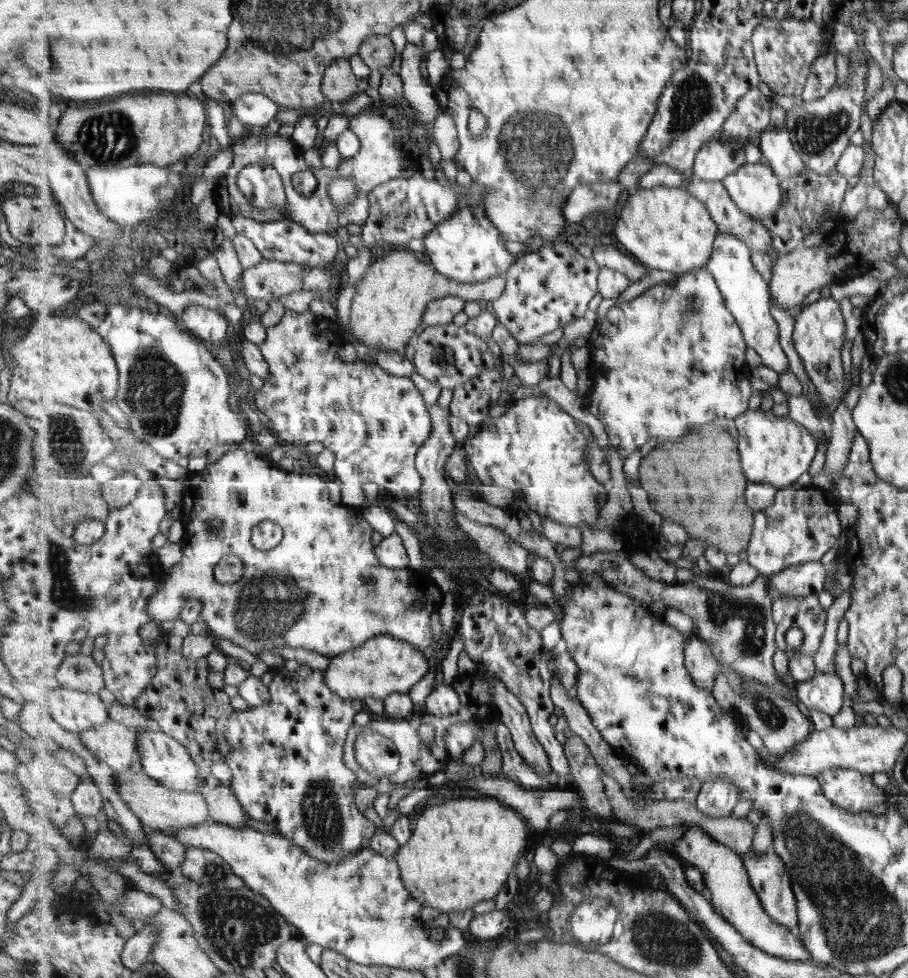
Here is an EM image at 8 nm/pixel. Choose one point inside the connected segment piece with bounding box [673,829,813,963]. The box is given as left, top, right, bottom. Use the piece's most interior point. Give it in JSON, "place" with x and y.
{"place":[728,883]}

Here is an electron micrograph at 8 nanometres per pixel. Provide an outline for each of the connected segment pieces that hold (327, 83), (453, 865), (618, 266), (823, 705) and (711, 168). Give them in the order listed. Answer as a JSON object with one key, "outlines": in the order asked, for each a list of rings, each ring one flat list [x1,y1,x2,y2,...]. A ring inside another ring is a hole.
{"outlines":[[[336,59,328,67,322,91,336,105,353,99,360,92,357,76,348,59]],[[464,795,455,804,433,806,423,812,412,838,399,848,395,857,402,870,403,883,412,896,449,914,495,898,513,870,519,884,517,868,529,832,524,818,496,798,471,800]],[[596,246,593,248,593,257,597,261,600,268,613,268,617,272,626,274,631,282,641,280,643,276,647,276,649,268,642,263,637,264,633,258,625,256,621,250,609,246]],[[817,671,813,679,793,683,795,694,802,708,819,710,829,716,837,716,845,704,845,682,837,673]],[[713,140,699,149,694,162,694,174,700,179,720,180,747,165,747,144,751,140]]]}

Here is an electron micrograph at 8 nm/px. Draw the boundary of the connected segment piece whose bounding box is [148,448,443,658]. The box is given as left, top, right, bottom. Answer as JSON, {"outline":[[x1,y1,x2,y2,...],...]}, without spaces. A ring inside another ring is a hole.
{"outline":[[235,449,233,452,229,452,219,463,215,465,209,465,205,470,195,473,187,480,185,498,182,504,182,514,185,519,185,538,181,542,182,557,178,563,175,563,167,572,167,579,164,580,163,587,156,592,153,597,150,598,148,604,148,612,155,618,156,623,165,622,165,620,177,619,179,612,183,608,183,604,189,600,189,597,196,598,202,604,202,611,200,616,205,623,207,631,217,639,229,639,235,645,244,647,247,651,256,655,257,652,263,652,264,650,273,650,274,648,287,646,290,648,303,648,307,650,314,650,319,654,322,654,328,658,336,657,344,652,361,647,363,643,368,640,374,639,379,635,391,635,399,640,405,640,405,642,411,642,417,650,427,650,433,642,433,614,438,612,441,608,441,595,443,592,436,591,434,586,423,576,415,573,413,569,408,568,408,572,403,571,402,574,398,569,391,570,387,566,383,566,379,557,375,552,373,544,371,544,371,536,373,536,372,524,369,524,365,520,365,514,363,514,363,507,349,507,343,504,335,504,329,500,329,488,327,488,326,479,322,479,319,476,306,476,305,474,295,474,295,472,283,472,279,470,276,465,267,459,261,458,255,452,245,452,244,449],[207,519,221,519,221,528,217,532,213,532,213,528,207,527],[269,520,273,523,279,524,283,528,283,538,281,542,269,549,268,551,259,550,253,547,251,544,251,532,257,524],[228,554,237,554,245,564,245,578,239,579,239,581,231,584,224,585,217,582,214,575,215,568,223,558],[363,576,373,577,373,581,377,584,369,586,363,582],[419,598,426,599,425,606,422,610,415,612,409,611,409,607,413,605,413,602,417,602]]}

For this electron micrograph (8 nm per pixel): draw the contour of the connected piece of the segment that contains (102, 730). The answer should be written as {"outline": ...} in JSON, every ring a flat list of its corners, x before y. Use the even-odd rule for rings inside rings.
{"outline":[[109,721,83,732,87,749,98,755,115,772,128,768,137,757,137,731,125,724]]}

